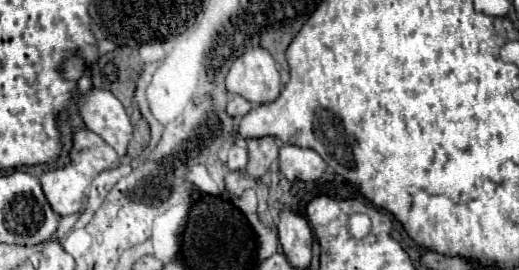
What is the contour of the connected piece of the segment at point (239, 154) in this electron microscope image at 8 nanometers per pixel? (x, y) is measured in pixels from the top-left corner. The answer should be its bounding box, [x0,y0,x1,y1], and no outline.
[226,143,248,171]

